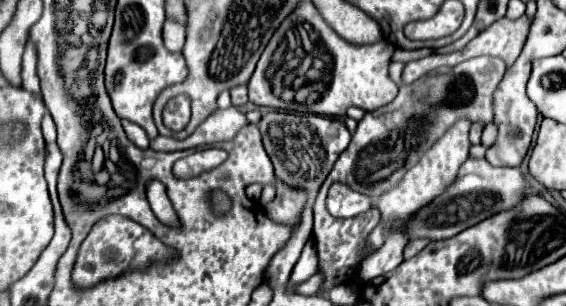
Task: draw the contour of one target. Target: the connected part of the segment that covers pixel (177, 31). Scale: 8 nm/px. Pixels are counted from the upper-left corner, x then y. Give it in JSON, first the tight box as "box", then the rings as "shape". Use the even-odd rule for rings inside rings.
{"box":[162,18,184,52],"shape":[[[166,18],[164,28],[162,28],[162,38],[164,38],[164,46],[170,52],[180,52],[184,46],[184,26],[178,24],[174,18]]]}

